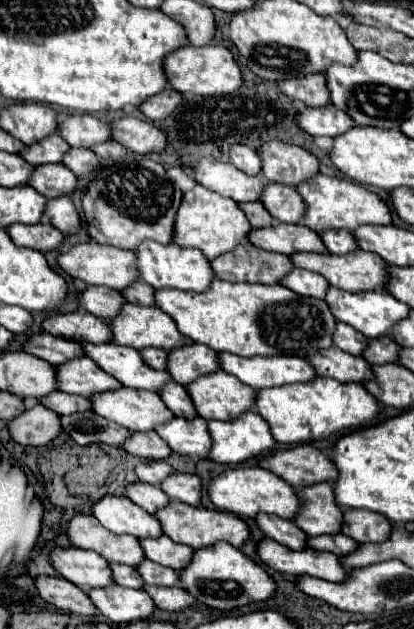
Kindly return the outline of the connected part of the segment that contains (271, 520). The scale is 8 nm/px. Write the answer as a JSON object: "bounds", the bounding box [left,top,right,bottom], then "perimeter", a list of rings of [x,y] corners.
{"bounds":[257,514,307,550],"perimeter":[[[259,514],[257,524],[267,534],[267,538],[277,540],[279,544],[283,544],[291,550],[305,550],[303,542],[307,542],[307,534],[303,534],[303,530],[299,530],[299,526],[295,526],[295,522],[283,520],[283,518],[271,516],[271,514]]]}

